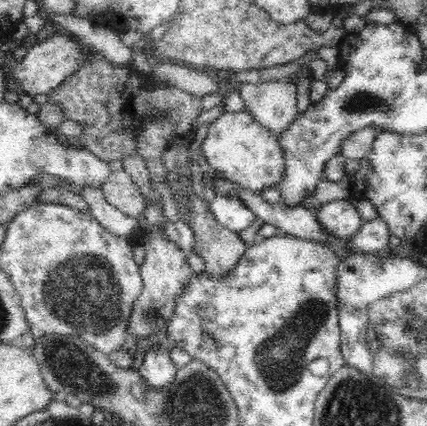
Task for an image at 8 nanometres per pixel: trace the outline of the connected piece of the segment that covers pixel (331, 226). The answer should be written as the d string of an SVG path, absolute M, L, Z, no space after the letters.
M350 198L326 203L315 215L329 235L343 241L351 241L360 232L364 223Z

